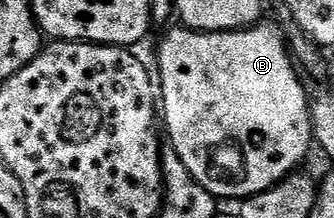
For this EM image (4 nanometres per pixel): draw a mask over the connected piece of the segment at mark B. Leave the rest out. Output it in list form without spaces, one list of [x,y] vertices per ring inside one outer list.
[[[262,21],[253,27],[237,31],[191,31],[188,27],[178,25],[175,26],[175,31],[170,31],[163,37],[162,44],[158,47],[158,71],[156,67],[156,75],[160,80],[160,111],[164,116],[164,131],[165,134],[166,131],[170,134],[169,146],[174,148],[180,161],[184,161],[188,173],[192,173],[196,182],[209,195],[213,195],[219,200],[235,199],[235,201],[241,201],[251,195],[267,191],[269,187],[276,186],[281,179],[301,168],[298,166],[301,165],[302,158],[309,153],[310,143],[312,147],[311,100],[306,100],[306,91],[302,88],[301,81],[298,80],[299,72],[296,70],[296,63],[288,50],[286,36],[276,22],[266,22]]]

